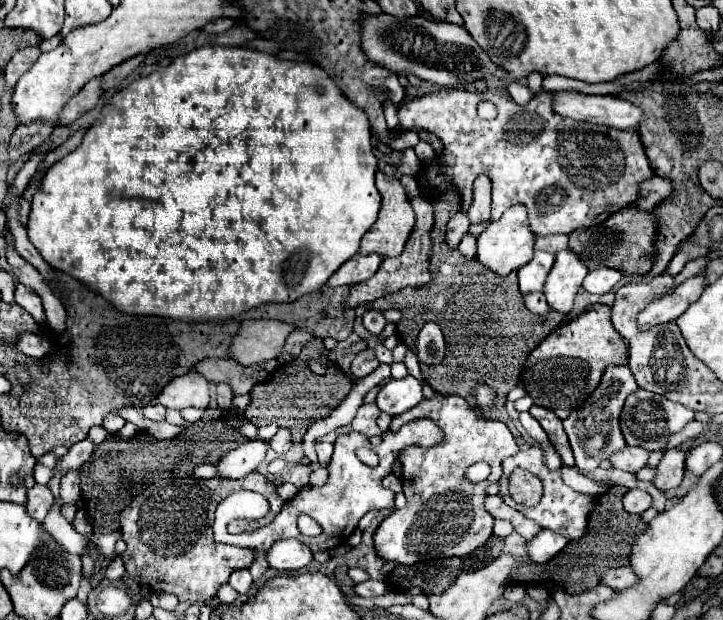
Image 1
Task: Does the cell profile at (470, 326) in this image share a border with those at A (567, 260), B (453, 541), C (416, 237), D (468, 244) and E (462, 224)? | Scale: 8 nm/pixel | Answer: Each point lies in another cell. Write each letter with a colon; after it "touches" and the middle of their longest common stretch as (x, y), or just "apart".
A: touches (559, 312)
B: touches (462, 397)
C: touches (427, 266)
D: touches (462, 256)
E: touches (444, 238)

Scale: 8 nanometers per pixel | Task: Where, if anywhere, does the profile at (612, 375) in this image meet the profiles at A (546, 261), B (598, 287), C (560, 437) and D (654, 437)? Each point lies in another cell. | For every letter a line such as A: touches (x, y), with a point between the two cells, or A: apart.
A: apart
B: apart
C: touches (568, 441)
D: touches (619, 416)

